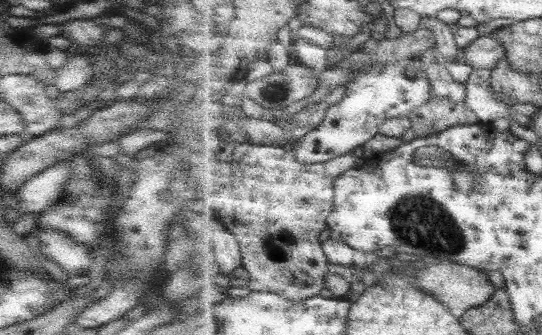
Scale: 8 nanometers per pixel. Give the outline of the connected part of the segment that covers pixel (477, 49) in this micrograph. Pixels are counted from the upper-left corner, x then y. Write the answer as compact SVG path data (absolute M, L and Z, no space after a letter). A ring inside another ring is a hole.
M494 32L489 36L481 36L465 50L467 50L468 64L474 69L494 70L507 53L505 46Z

